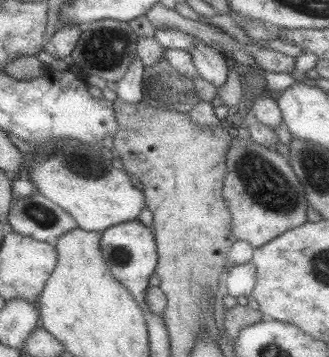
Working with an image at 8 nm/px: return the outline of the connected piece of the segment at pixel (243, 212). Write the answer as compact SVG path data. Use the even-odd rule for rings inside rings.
M235 136L226 156L226 178L222 195L232 214L232 231L236 240L245 240L254 248L261 248L285 231L297 228L307 222L309 203L305 188L292 170L292 166L277 151L269 150L245 136Z

